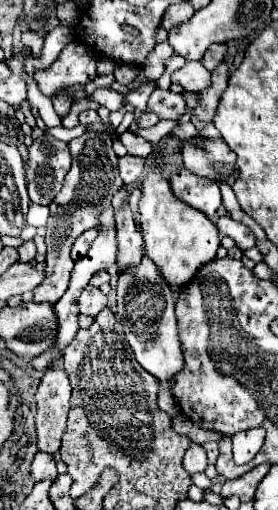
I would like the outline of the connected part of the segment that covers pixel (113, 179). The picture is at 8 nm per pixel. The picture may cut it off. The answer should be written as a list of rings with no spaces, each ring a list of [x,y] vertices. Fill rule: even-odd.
[[[84,133],[78,139],[70,141],[70,153],[72,153],[72,167],[64,179],[64,185],[60,189],[60,193],[54,197],[54,201],[50,203],[50,217],[48,217],[48,235],[46,235],[46,279],[38,285],[38,289],[34,289],[34,301],[42,303],[56,303],[58,297],[62,297],[62,293],[66,293],[68,289],[68,281],[70,281],[70,273],[72,273],[72,257],[70,257],[70,249],[72,243],[76,241],[76,237],[80,237],[84,231],[92,229],[98,225],[98,209],[106,203],[104,199],[110,199],[124,183],[118,175],[118,157],[112,151],[112,137],[108,133]]]

